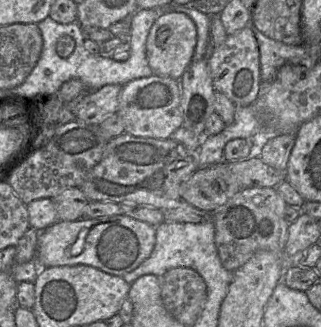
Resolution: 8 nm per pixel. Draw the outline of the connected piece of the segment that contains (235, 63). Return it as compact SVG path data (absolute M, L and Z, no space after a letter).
M248 26L227 35L225 41L208 58L208 67L215 91L227 96L235 106L248 106L255 102L261 83L259 47Z

